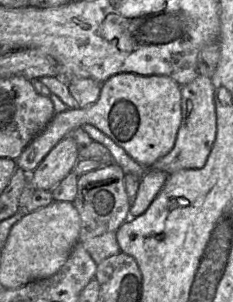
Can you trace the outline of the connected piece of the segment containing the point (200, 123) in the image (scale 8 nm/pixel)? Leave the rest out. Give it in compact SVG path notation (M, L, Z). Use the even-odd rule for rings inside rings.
M199 74L192 82L181 86L181 97L182 121L178 130L174 147L167 155L157 160L149 168L164 171L168 175L183 169L201 169L204 167L216 139L217 123L214 102L214 86L212 84L212 80L204 75Z

